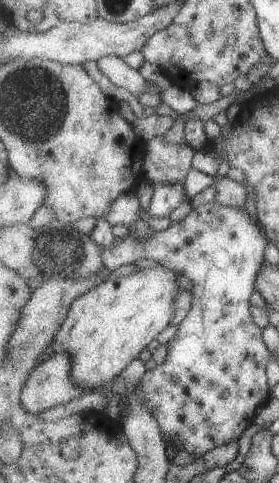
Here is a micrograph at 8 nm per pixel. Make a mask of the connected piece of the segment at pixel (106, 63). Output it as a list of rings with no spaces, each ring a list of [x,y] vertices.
[[[107,55],[97,61],[101,72],[114,83],[116,87],[130,91],[134,97],[146,92],[146,78],[140,73],[140,70],[132,69],[123,57],[117,55]]]

